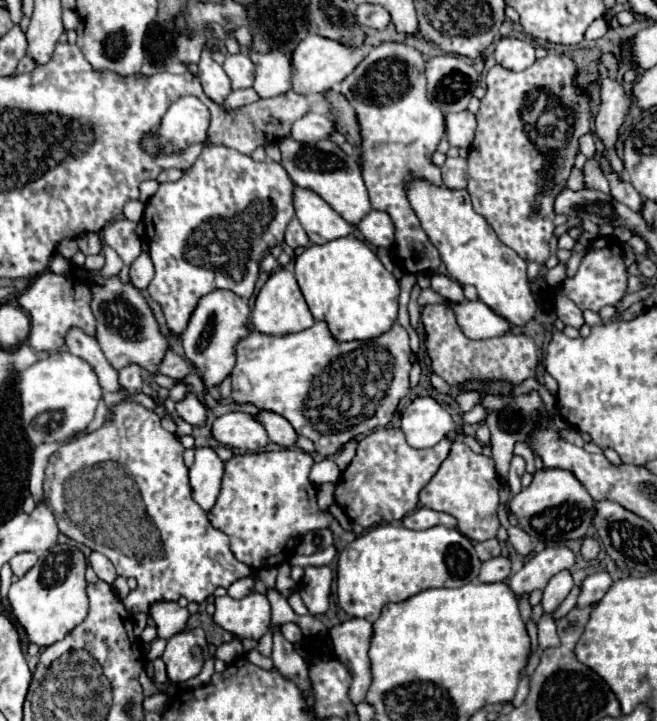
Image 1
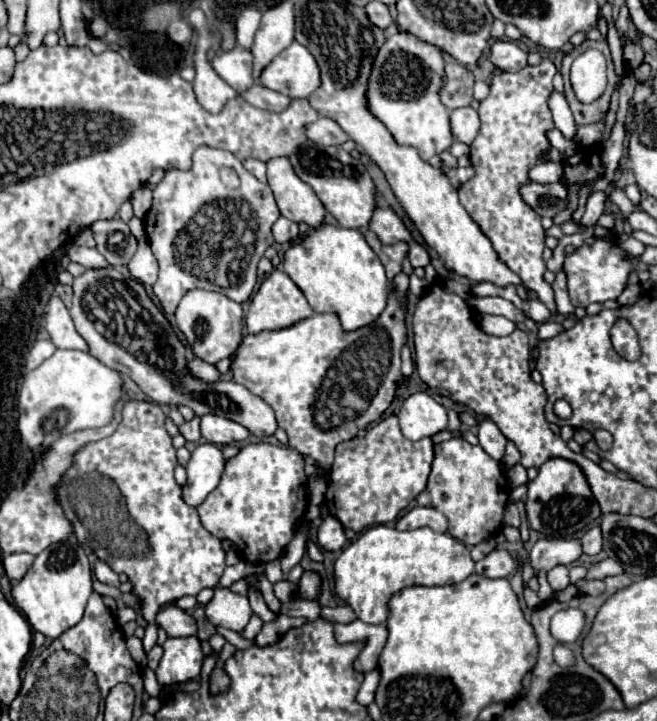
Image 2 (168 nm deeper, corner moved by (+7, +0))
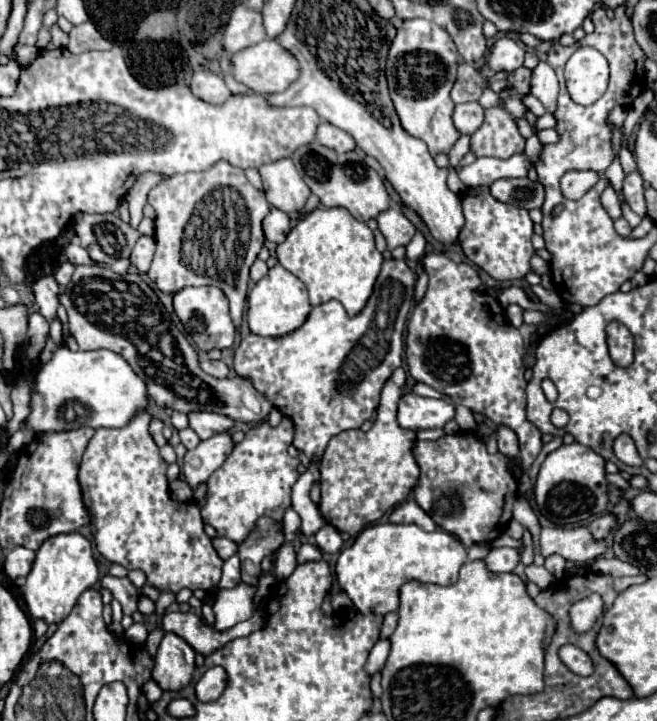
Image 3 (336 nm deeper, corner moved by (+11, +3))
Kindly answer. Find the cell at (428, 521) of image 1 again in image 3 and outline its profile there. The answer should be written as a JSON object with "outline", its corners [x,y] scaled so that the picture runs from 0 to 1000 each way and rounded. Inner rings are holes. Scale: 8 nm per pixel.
{"outline":[[[613,695],[607,698],[595,714],[592,714],[595,725],[629,725],[635,731],[641,731],[644,736],[662,736],[665,728],[659,725],[659,720],[632,698],[632,695]]]}

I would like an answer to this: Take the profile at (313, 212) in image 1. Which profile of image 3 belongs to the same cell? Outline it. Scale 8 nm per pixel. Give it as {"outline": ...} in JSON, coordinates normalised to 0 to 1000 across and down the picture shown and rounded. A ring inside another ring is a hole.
{"outline":[[[425,221],[416,226],[397,229],[394,240],[400,248],[400,265],[406,270],[406,279],[416,287],[434,295],[461,290],[473,265],[464,257],[461,245],[455,243],[443,221]]]}

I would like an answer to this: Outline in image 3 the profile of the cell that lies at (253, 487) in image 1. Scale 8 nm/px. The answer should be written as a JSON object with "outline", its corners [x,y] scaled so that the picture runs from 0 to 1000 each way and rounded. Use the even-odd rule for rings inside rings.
{"outline":[[[431,576],[428,587],[422,592],[412,592],[406,584],[394,587],[391,592],[385,592],[385,595],[379,595],[373,601],[373,609],[364,617],[358,617],[358,623],[352,626],[346,639],[315,664],[318,689],[315,689],[315,700],[306,706],[306,717],[321,731],[327,731],[327,736],[336,745],[346,745],[346,748],[352,748],[358,753],[367,753],[379,742],[379,734],[385,734],[391,717],[409,714],[419,723],[431,720],[434,706],[443,700],[443,675],[455,662],[455,653],[452,653],[455,637],[443,634],[437,628],[437,620],[446,614],[446,601],[449,601],[446,584],[440,578],[434,578],[434,576]]]}

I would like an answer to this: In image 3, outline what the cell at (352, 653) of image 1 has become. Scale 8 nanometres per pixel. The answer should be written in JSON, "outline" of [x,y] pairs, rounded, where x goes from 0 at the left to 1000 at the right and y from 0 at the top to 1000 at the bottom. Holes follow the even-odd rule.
{"outline":[[[598,847],[598,850],[589,850],[589,853],[586,853],[583,870],[580,870],[580,886],[589,886],[592,881],[598,881],[598,875],[601,875],[601,870],[604,870],[604,859],[607,859],[604,847]]]}

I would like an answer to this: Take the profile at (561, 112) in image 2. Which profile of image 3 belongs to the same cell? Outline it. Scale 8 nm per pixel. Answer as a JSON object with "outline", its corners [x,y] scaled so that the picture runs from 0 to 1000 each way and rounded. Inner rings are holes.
{"outline":[[[823,85],[811,98],[808,98],[808,129],[830,146],[836,157],[842,157],[842,146],[848,143],[848,129],[851,129],[851,115],[848,104],[839,96],[836,87]]]}

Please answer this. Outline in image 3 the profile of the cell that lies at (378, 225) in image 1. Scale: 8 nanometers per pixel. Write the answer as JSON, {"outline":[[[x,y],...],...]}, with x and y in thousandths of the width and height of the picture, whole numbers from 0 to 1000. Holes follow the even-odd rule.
{"outline":[[[592,290],[592,293],[580,295],[574,301],[574,309],[577,309],[577,320],[589,331],[592,348],[598,348],[607,340],[619,340],[632,326],[629,309],[607,290]]]}

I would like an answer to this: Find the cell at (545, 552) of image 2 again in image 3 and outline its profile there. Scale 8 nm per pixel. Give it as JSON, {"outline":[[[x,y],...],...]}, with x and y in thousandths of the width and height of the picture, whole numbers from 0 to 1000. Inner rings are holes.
{"outline":[[[839,730],[823,735],[826,770],[836,773],[851,767],[872,781],[900,781],[924,764],[921,748],[903,748],[893,730],[855,731]]]}

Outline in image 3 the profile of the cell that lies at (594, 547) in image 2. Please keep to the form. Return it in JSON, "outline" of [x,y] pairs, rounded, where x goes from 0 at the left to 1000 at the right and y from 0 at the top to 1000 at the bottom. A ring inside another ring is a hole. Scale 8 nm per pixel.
{"outline":[[[921,712],[921,714],[909,717],[896,728],[896,734],[900,734],[900,739],[903,739],[906,748],[921,748],[936,731],[939,731],[939,714],[936,712]]]}

